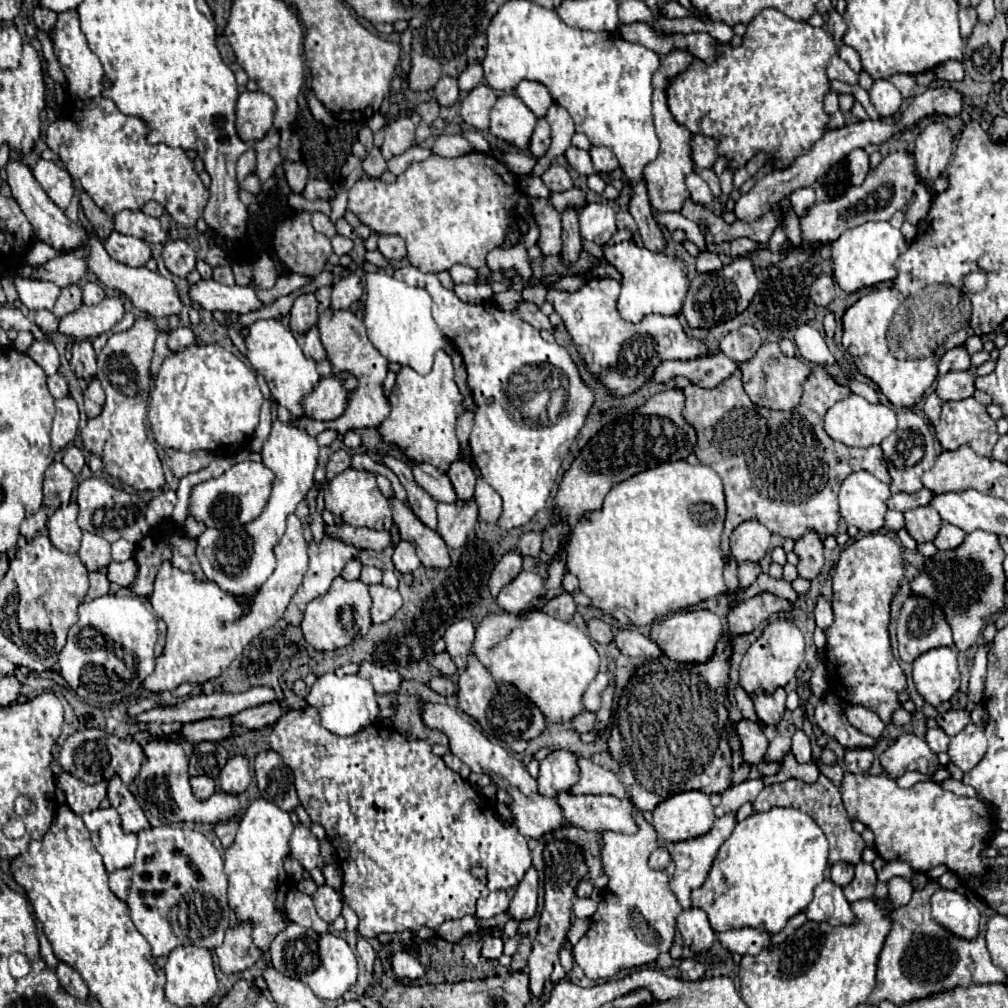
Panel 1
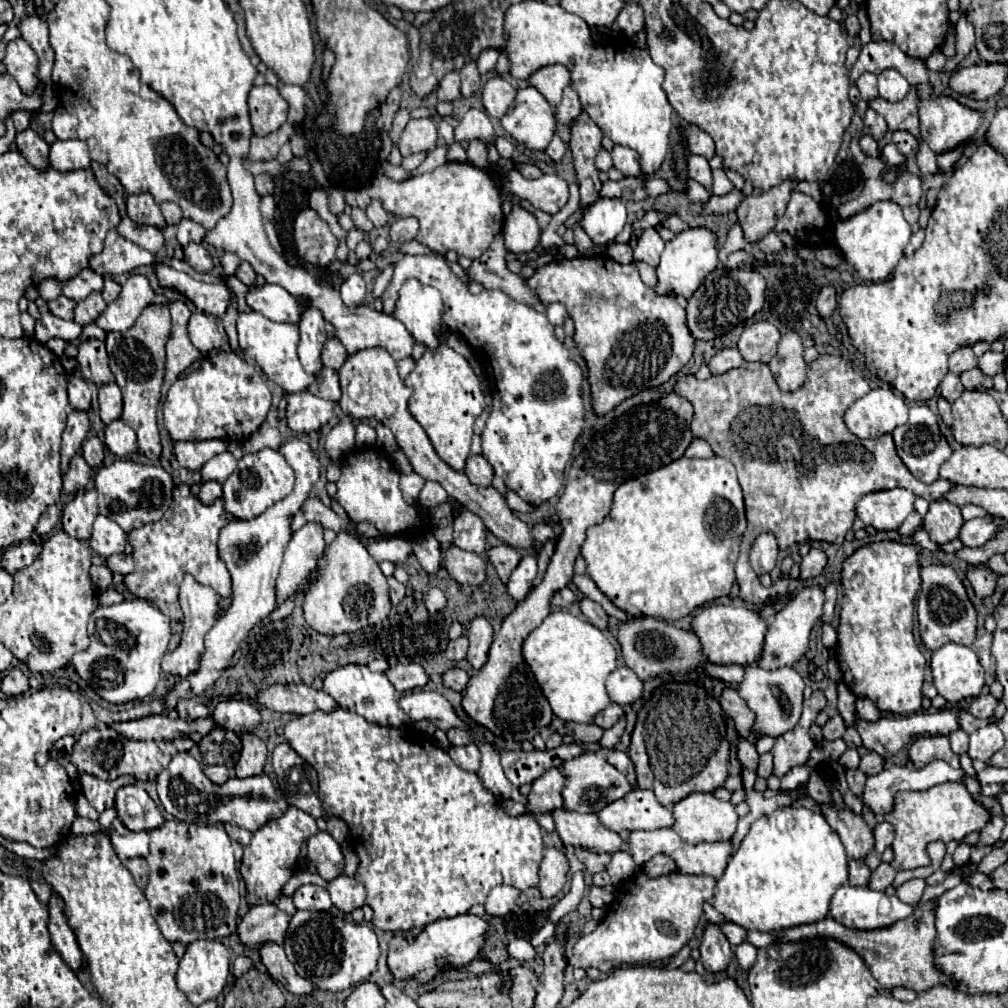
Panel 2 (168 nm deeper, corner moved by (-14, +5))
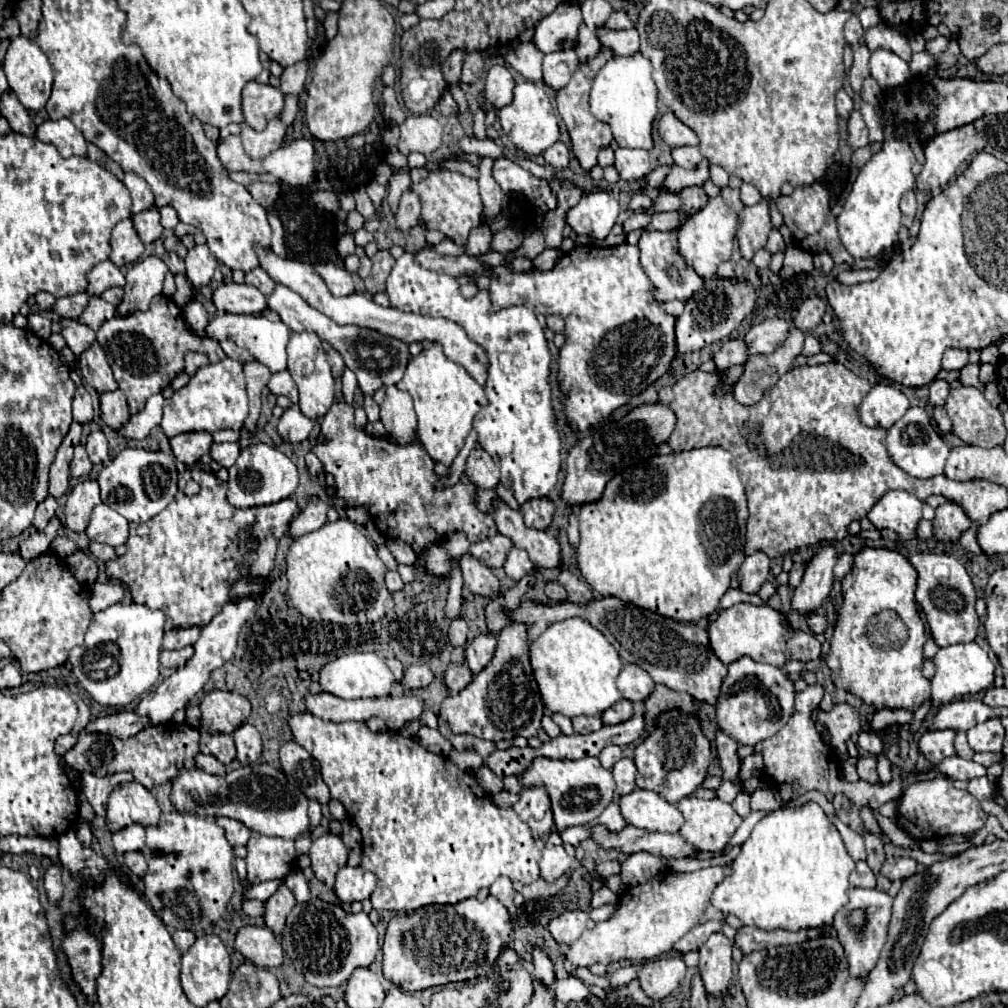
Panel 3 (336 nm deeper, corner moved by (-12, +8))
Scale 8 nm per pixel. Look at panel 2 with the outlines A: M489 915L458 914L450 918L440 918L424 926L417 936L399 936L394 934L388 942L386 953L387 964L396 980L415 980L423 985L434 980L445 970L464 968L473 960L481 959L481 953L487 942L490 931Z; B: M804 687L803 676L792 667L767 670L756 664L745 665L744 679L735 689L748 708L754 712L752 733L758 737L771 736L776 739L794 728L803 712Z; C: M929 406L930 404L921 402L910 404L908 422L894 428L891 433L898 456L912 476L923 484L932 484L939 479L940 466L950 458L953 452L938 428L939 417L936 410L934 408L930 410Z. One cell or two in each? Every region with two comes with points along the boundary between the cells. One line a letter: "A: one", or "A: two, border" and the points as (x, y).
A: one
B: one
C: one

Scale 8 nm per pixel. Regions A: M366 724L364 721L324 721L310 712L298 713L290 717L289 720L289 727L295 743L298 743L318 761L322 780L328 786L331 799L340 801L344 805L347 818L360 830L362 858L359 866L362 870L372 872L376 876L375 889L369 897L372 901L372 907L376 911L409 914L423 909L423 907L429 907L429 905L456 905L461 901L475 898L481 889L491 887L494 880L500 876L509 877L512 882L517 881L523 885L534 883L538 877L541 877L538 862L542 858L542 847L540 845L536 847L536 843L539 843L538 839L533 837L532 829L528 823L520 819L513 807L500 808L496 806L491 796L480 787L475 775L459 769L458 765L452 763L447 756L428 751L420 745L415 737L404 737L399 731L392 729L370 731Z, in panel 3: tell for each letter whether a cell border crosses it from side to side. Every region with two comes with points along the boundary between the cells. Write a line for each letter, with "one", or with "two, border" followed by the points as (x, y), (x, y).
A: one

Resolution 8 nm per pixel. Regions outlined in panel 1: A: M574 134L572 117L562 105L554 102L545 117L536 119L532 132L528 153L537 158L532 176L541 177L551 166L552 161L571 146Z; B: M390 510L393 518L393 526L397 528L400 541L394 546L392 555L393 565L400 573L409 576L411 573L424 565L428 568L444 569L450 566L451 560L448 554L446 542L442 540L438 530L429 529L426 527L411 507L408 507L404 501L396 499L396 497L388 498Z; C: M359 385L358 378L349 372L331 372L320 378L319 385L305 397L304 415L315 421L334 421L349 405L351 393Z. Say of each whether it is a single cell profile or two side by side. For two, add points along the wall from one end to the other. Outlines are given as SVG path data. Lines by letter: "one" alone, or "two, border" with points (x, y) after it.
A: two, border (542, 118), (550, 127), (551, 142), (547, 151), (537, 158)
B: two, border (400, 540), (406, 540), (413, 547), (421, 564)
C: one

